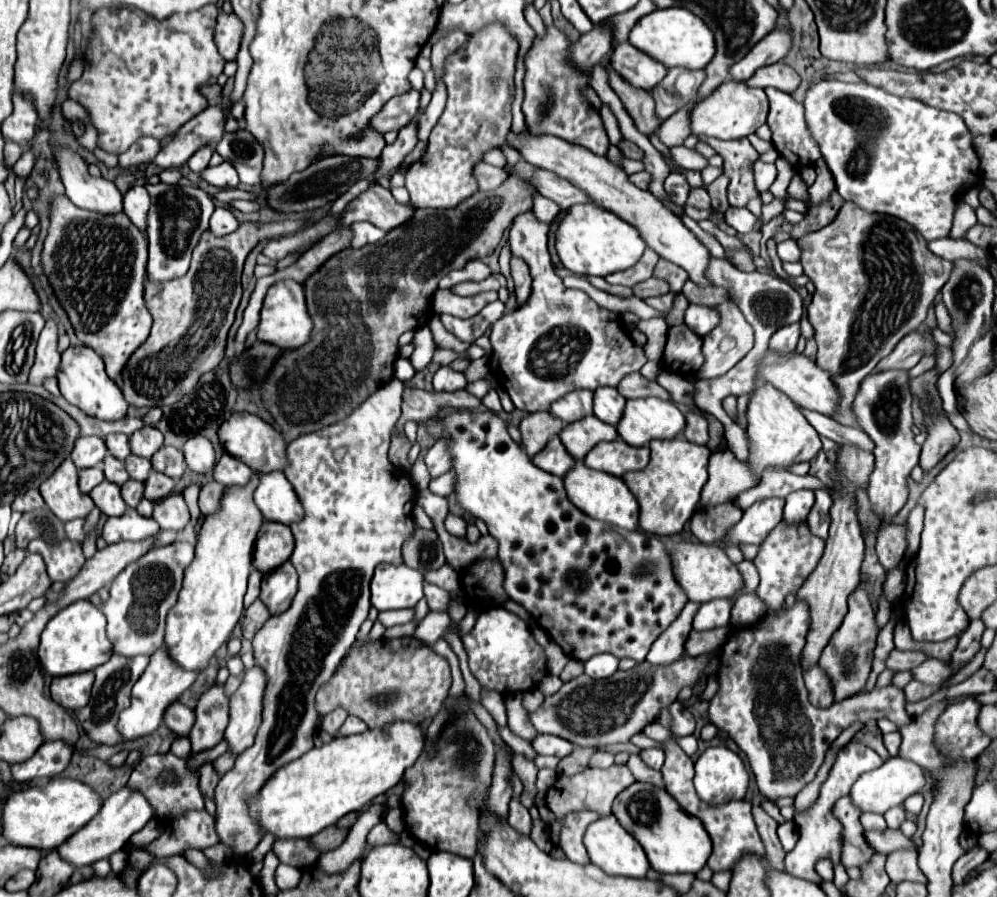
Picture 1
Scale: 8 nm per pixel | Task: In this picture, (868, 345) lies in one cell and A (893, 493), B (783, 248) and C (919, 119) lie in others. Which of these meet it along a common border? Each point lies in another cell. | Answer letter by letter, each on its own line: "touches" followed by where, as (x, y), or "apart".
A: touches (856, 398)
B: touches (799, 249)
C: touches (890, 215)

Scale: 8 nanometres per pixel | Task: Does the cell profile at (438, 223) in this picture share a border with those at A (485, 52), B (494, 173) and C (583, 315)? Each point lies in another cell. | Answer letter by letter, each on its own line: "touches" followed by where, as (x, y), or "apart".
A: touches (449, 207)
B: touches (496, 188)
C: touches (517, 215)

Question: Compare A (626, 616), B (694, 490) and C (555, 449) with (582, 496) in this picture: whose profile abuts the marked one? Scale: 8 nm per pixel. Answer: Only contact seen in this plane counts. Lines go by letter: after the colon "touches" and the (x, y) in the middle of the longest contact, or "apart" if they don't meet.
A: touches (580, 509)
B: touches (634, 497)
C: touches (569, 469)

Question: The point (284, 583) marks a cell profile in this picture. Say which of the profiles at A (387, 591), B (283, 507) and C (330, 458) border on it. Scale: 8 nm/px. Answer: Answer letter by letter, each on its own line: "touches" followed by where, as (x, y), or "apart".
A: apart
B: apart
C: touches (296, 592)

